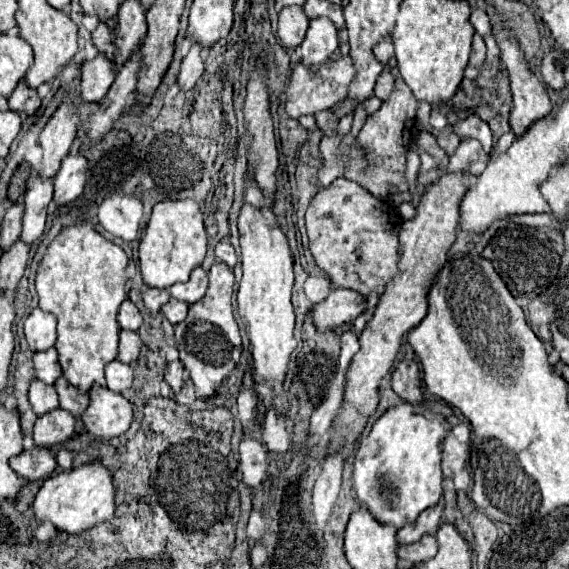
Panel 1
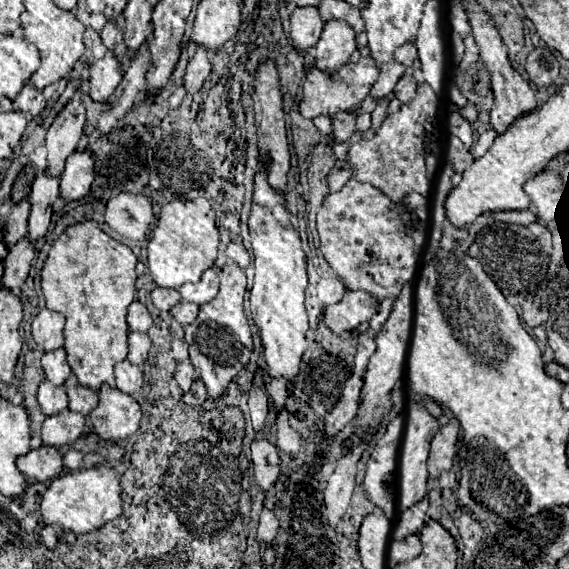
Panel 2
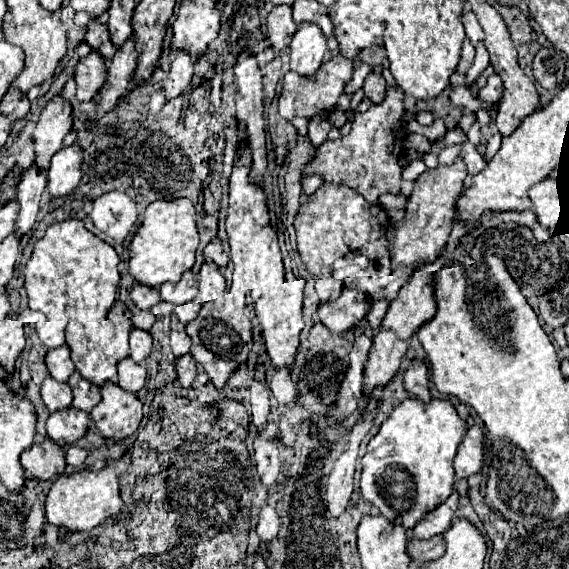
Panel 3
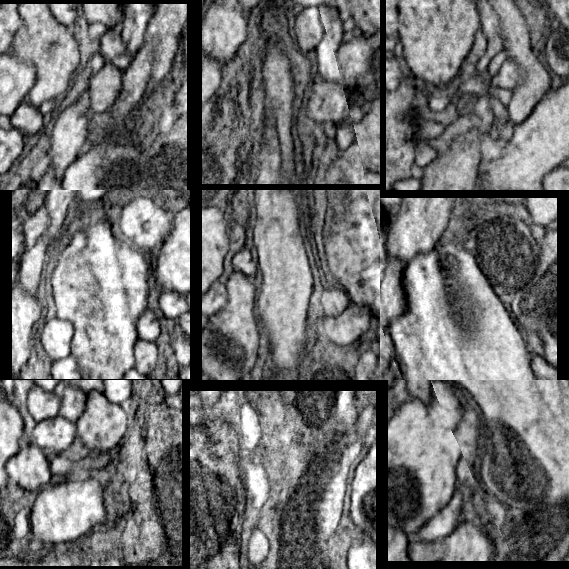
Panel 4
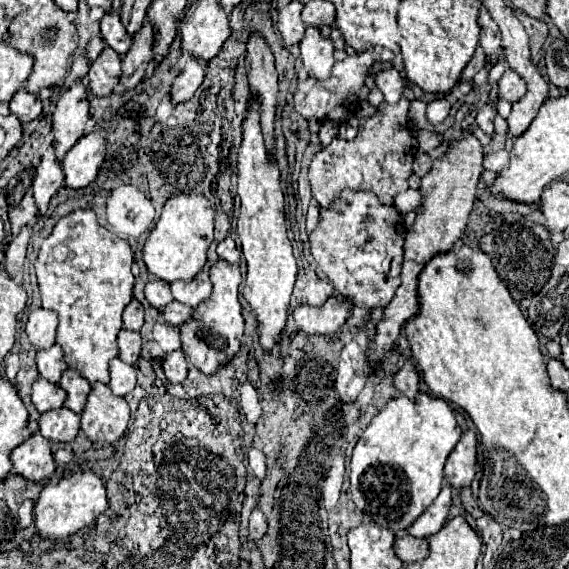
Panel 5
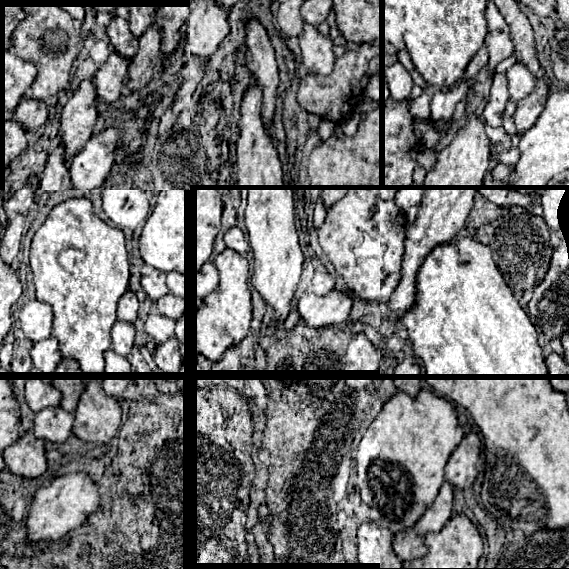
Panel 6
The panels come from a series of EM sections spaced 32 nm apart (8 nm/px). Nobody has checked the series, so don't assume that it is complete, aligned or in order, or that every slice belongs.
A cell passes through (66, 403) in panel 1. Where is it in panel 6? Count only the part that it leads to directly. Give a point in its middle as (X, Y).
(72, 387)

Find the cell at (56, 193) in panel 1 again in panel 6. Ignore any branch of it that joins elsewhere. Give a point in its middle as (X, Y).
(89, 169)

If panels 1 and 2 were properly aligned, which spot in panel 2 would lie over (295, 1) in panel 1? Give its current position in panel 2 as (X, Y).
(309, 2)

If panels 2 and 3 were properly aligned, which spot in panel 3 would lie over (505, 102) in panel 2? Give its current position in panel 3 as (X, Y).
(511, 106)

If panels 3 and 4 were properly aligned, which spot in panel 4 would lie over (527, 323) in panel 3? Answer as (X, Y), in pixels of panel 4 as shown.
(499, 321)

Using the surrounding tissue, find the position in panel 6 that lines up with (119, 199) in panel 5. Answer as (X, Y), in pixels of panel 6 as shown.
(113, 191)

